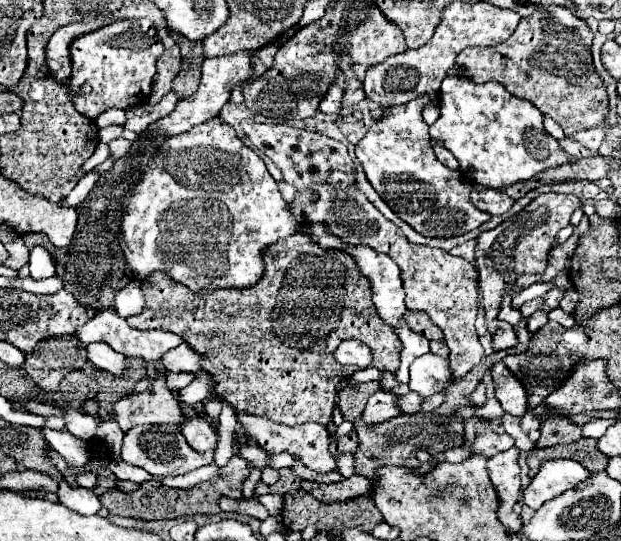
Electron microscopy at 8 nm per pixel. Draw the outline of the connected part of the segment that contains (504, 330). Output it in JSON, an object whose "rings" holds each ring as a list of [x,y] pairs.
{"rings":[[[499,320],[499,324],[497,324],[497,334],[493,336],[493,342],[491,342],[493,350],[507,350],[507,348],[513,348],[513,346],[517,346],[517,344],[519,344],[519,342],[517,342],[517,334],[515,334],[513,326],[511,326],[509,322],[501,322],[501,320]]]}

